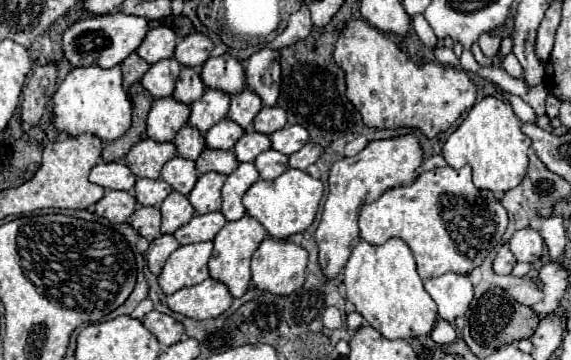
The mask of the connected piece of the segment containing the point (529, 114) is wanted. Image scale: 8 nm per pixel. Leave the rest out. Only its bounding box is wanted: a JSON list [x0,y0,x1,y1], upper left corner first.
[503,93,537,123]

